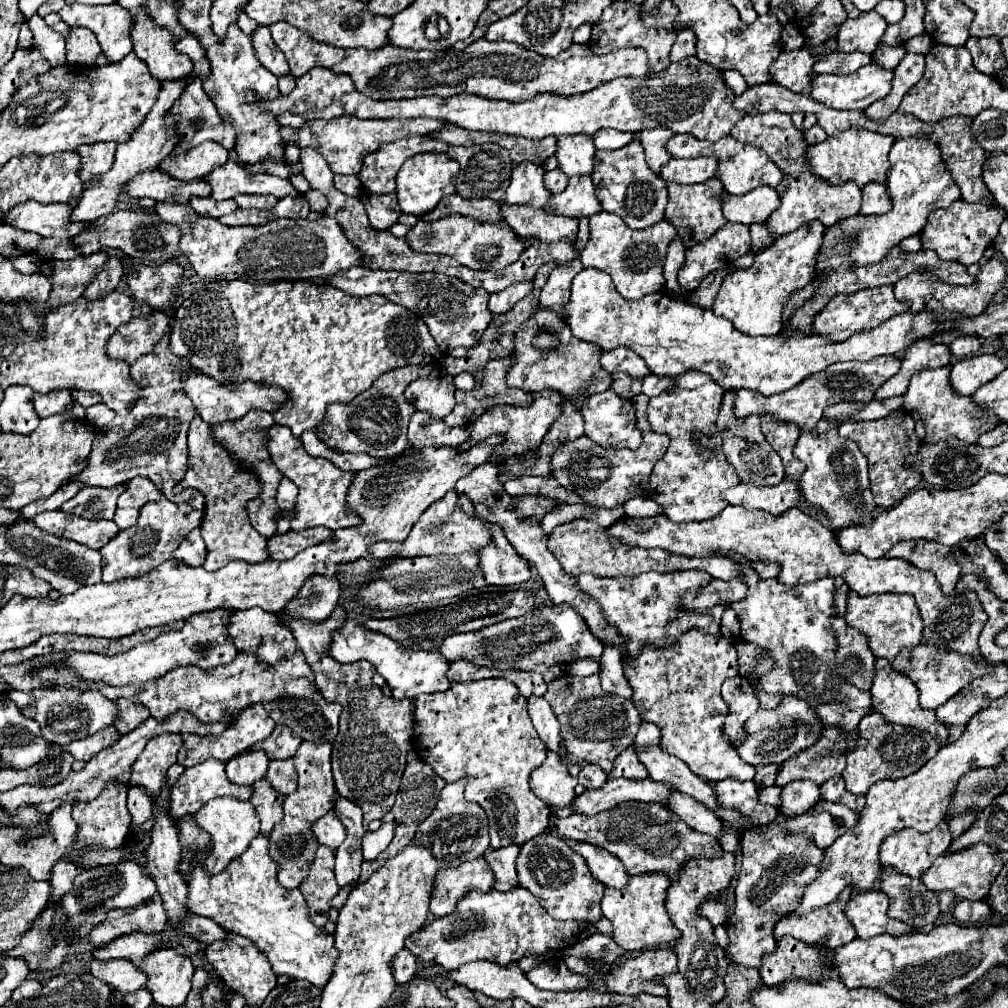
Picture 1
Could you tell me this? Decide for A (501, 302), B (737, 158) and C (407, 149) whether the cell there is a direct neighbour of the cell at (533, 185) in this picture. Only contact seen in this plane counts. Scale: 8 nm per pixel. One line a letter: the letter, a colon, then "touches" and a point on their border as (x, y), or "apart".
A: apart
B: apart
C: apart

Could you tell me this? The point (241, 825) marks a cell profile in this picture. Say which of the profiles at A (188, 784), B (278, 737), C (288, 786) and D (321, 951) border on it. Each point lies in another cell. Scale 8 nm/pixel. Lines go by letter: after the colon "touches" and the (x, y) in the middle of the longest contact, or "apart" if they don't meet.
A: touches (221, 796)
B: apart
C: apart
D: touches (228, 863)

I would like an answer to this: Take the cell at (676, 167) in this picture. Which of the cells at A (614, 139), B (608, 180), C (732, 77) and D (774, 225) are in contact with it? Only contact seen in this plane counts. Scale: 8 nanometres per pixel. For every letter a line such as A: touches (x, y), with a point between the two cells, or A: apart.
A: apart
B: touches (662, 179)
C: apart
D: apart

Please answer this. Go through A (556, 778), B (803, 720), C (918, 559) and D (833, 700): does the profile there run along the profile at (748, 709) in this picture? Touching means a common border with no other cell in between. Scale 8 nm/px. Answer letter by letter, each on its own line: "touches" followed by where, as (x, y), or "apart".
A: apart
B: touches (745, 728)
C: apart
D: touches (757, 698)

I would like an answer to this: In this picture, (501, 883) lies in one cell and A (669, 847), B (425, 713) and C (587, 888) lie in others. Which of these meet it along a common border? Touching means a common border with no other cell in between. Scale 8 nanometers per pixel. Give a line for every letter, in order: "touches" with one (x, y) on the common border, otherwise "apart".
A: apart
B: touches (505, 846)
C: touches (515, 866)

